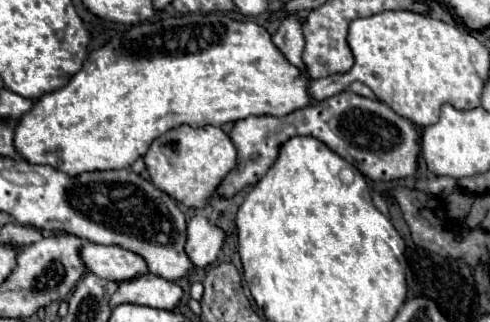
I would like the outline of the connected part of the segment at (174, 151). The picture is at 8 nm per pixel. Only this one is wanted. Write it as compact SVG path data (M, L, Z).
M181 125L155 139L143 159L151 175L151 181L161 191L171 195L185 207L203 209L209 203L209 199L217 193L221 181L235 167L237 149L233 151L233 143L221 127L205 125L193 129L189 125Z

